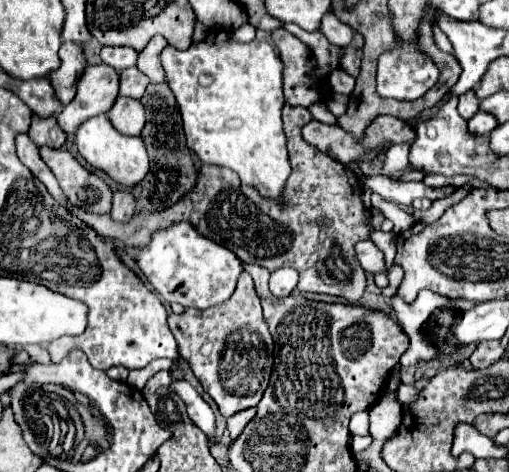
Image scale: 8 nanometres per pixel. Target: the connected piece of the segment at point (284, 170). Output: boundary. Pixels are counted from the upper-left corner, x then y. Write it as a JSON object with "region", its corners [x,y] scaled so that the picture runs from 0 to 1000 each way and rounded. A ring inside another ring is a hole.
{"region":[[[409,64],[397,89],[377,93],[369,106],[326,97],[314,114],[326,174],[342,195],[350,233],[361,258],[369,314],[401,347],[444,352],[460,360],[479,390],[499,394],[523,419],[546,419],[570,373],[570,343],[562,318],[562,288],[554,275],[554,127],[527,89],[495,85],[487,93],[460,85],[452,64]]]}

